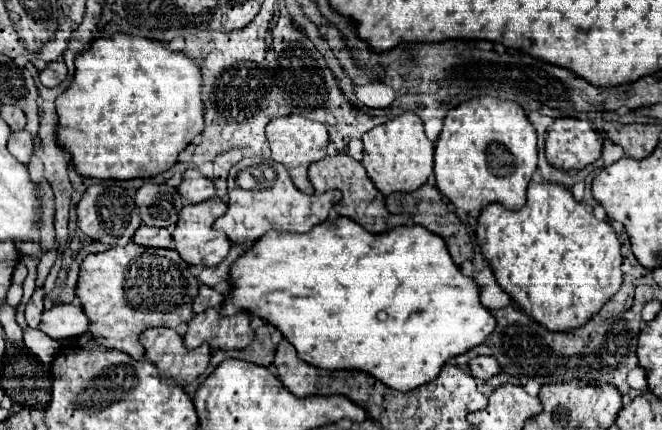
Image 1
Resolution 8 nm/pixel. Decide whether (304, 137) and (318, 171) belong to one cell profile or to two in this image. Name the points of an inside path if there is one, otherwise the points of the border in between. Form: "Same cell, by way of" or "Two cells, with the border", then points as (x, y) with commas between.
Two cells, with the border (314, 195), (314, 188), (311, 184), (311, 181), (309, 180), (308, 175), (309, 166), (313, 162), (323, 160), (323, 158), (326, 158), (328, 156)

